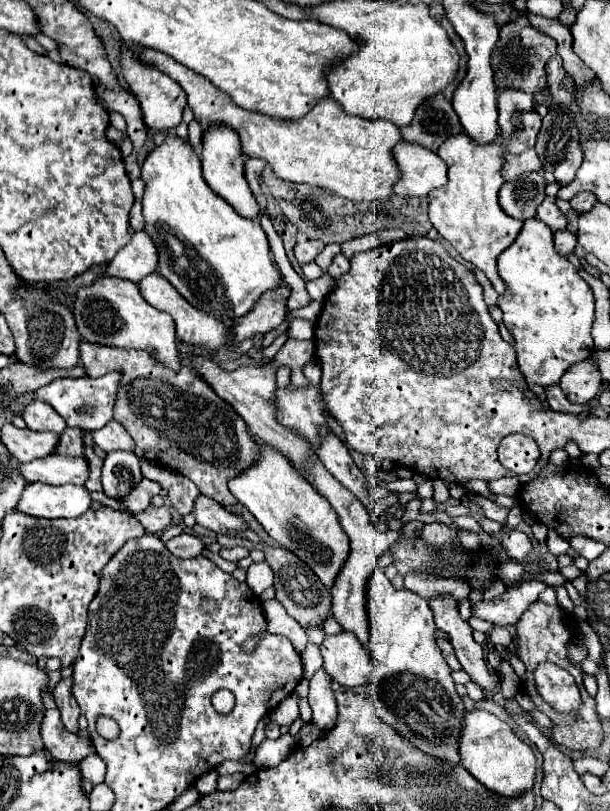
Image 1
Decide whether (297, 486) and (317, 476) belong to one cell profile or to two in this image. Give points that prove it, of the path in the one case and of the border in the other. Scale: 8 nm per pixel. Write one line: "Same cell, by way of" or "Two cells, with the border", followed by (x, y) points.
Two cells, with the border (264, 443), (280, 452), (283, 457), (286, 457), (290, 464), (312, 485), (312, 488), (330, 503), (332, 510), (338, 515), (341, 526)

